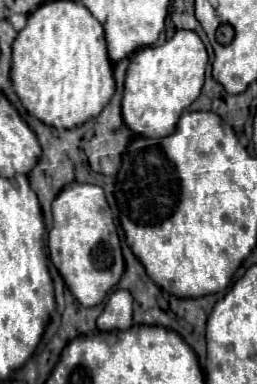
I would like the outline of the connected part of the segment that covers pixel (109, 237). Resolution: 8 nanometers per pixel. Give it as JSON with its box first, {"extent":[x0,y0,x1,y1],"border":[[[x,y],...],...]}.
{"extent":[48,183,124,307],"border":[[[88,183],[66,185],[52,203],[52,213],[54,227],[48,233],[48,251],[52,263],[60,271],[72,295],[84,307],[100,305],[106,293],[120,281],[124,273],[120,237],[102,187]]]}

